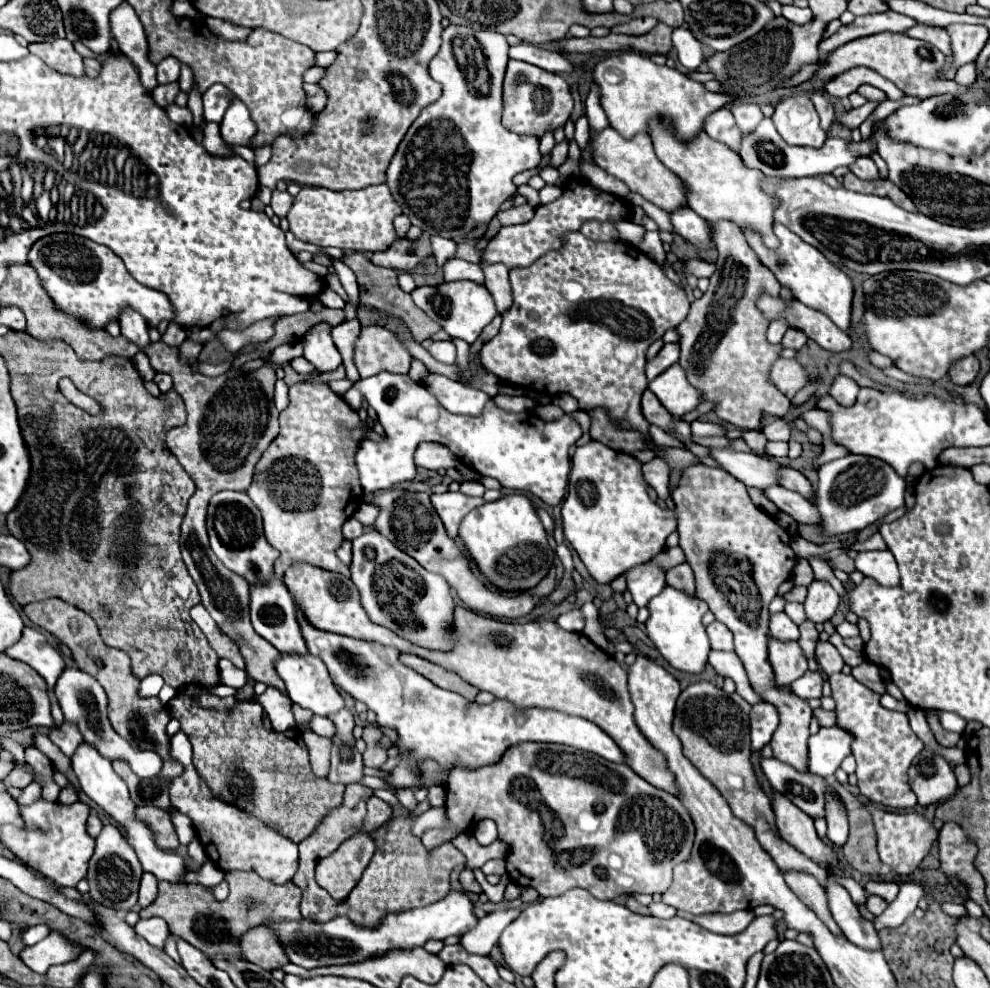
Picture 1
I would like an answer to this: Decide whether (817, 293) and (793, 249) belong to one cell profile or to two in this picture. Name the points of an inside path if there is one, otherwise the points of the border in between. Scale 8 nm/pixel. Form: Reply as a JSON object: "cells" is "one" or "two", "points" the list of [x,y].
{"cells":"one","points":[[806,272]]}

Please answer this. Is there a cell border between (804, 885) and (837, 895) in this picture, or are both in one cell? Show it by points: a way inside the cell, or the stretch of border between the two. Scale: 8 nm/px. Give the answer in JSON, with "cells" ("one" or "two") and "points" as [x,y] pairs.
{"cells":"two","points":[[825,886],[830,911],[832,912],[834,921],[836,921],[836,923],[840,926],[841,932],[844,932],[844,936]]}

